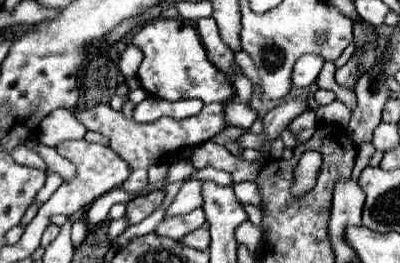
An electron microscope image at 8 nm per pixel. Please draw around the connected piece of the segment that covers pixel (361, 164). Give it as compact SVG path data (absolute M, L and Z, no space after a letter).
M366 144L364 148L358 148L358 158L356 158L356 166L354 166L354 172L352 172L352 178L358 180L360 178L360 172L370 164L370 156L372 156L374 146L372 144Z

